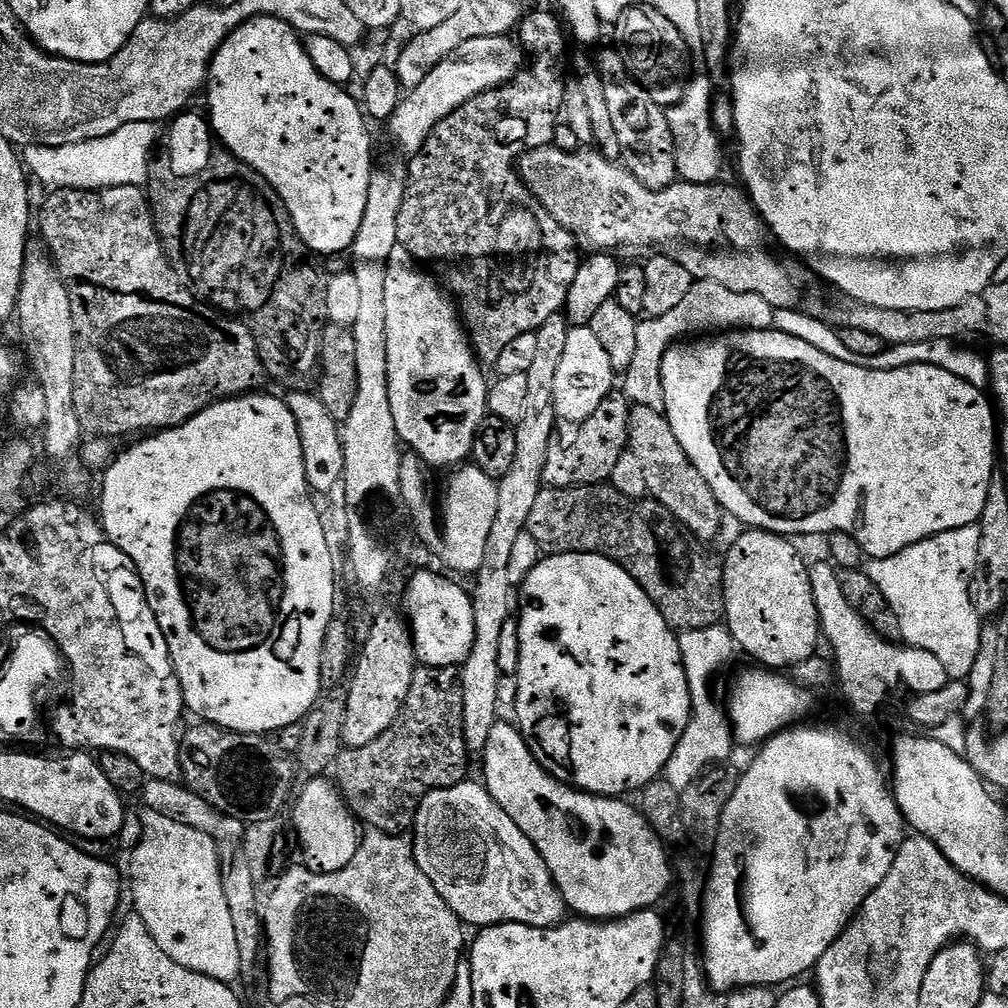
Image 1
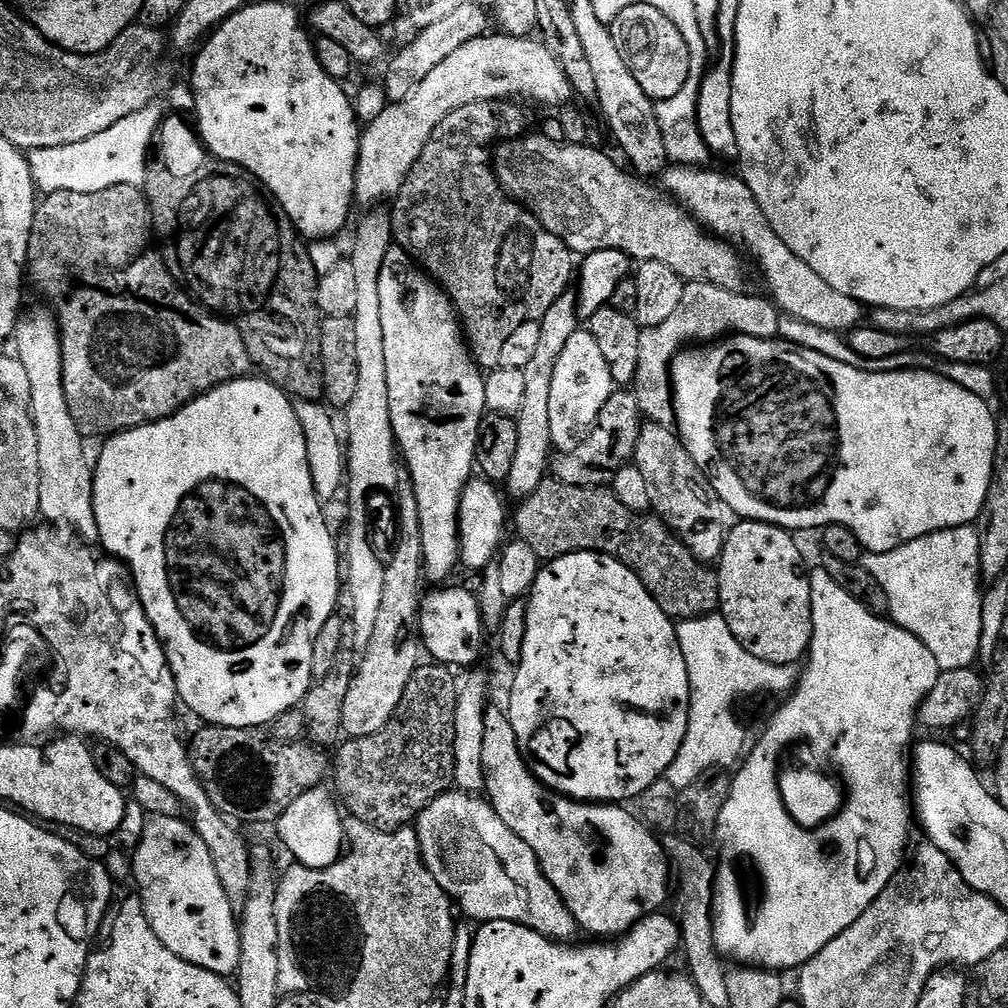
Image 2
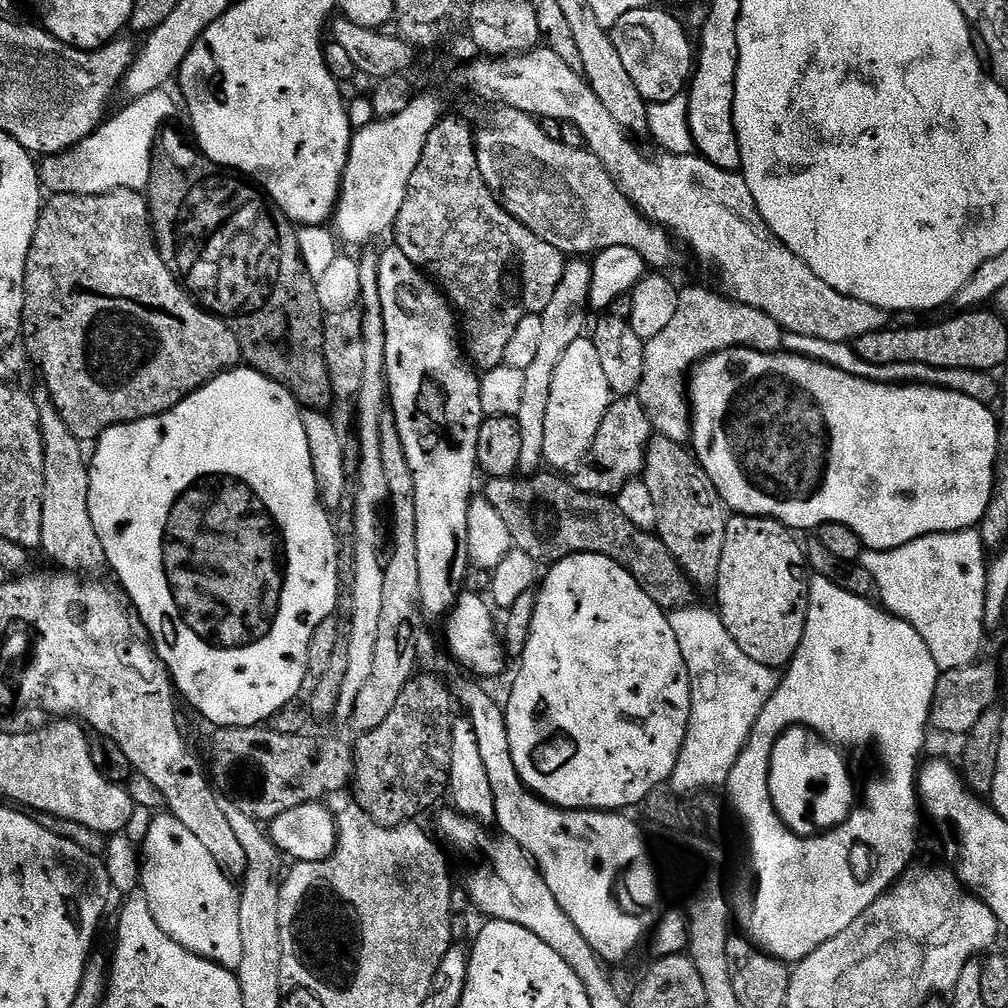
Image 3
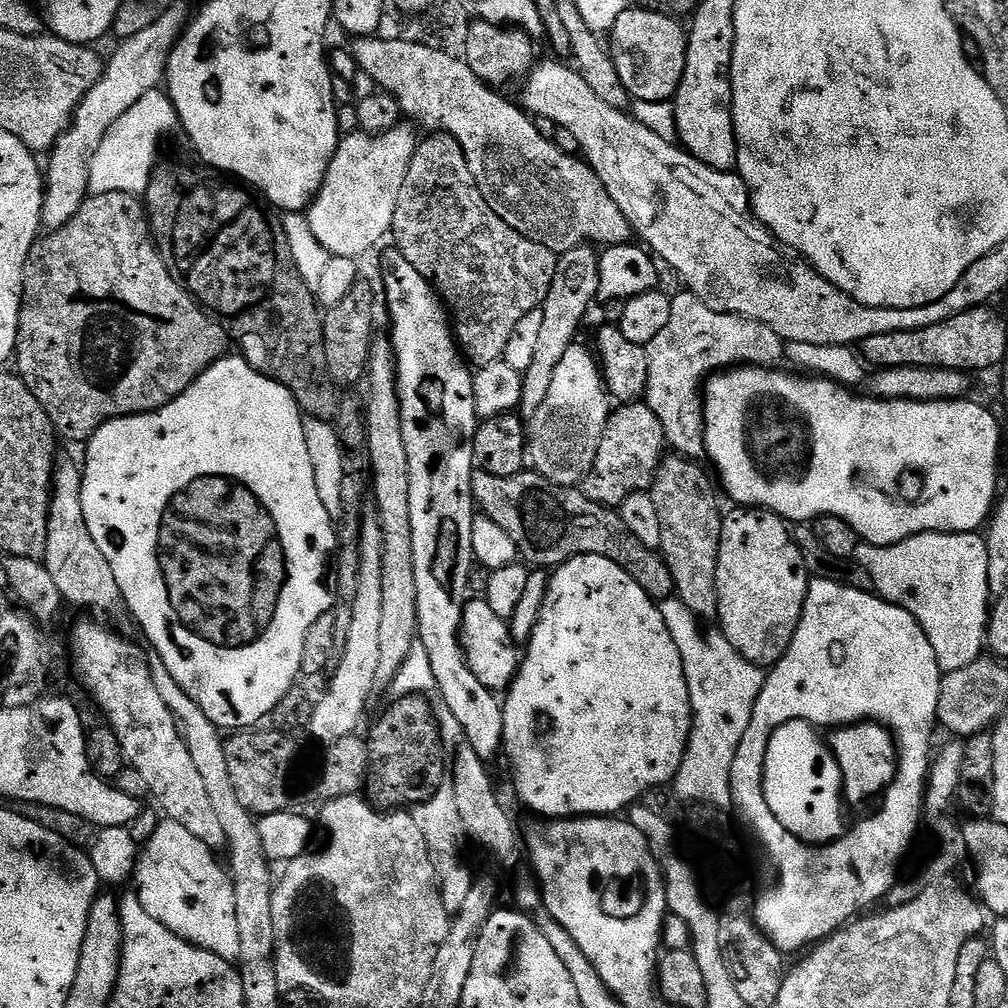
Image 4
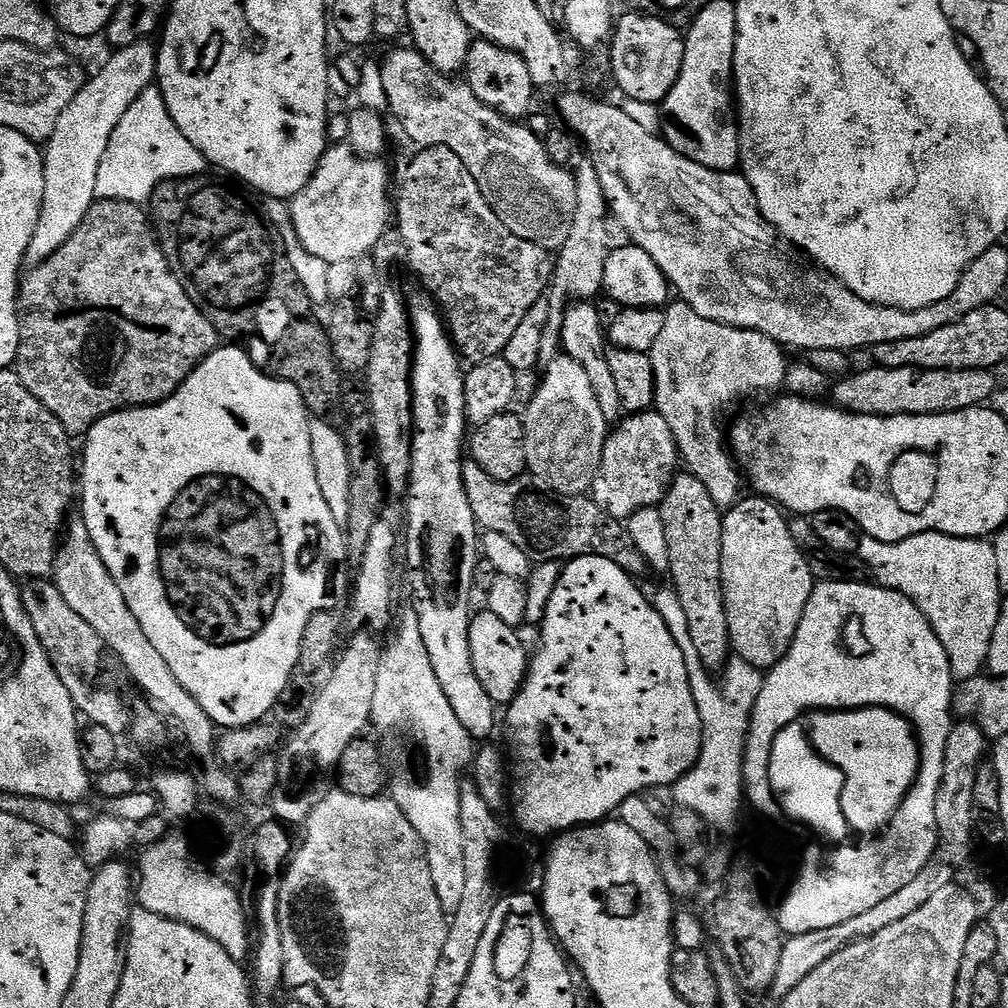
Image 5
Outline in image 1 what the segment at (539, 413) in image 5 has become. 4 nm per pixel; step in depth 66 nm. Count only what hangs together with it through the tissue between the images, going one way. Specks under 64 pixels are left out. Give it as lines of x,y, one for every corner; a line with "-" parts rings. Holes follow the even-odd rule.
590,326
569,329
566,338
565,353
558,366
554,384
554,406
559,421
584,423
586,418
598,410
598,406
613,391
616,373
610,366
610,358
603,349
602,342
595,337

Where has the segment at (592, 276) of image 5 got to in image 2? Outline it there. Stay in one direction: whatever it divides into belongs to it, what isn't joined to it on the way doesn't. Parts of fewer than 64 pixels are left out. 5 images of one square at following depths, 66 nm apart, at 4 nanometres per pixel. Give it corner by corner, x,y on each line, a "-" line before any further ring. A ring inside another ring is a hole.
569,290
564,292
546,310
546,314
540,321
540,337
533,360
524,367
526,374
526,403
522,410
515,416
518,426
518,451
514,454
514,463
506,481
509,497
523,498
534,494
538,486
542,486
550,472
550,461
554,456
554,447
550,432
550,385
554,379
554,366
558,366
558,358
565,349
566,342
581,327
582,321
576,312
576,293

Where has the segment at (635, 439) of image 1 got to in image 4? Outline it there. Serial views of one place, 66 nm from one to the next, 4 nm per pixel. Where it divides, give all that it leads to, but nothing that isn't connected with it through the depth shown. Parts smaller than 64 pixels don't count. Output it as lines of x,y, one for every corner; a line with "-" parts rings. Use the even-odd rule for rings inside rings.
665,455
658,466
656,477
652,479
650,495
658,510
658,522
662,522
659,551
667,560
668,569
676,583
675,595
697,618
712,618
718,610
716,575
722,511
720,512
720,500
716,497
717,485
713,477
708,477
700,467
699,463
686,456

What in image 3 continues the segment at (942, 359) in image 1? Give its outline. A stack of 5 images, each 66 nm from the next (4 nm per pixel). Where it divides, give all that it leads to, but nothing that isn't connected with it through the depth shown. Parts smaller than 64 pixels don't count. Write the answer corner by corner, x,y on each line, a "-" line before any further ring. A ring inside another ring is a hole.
784,332
782,336
782,350
792,352
797,356
810,357
823,364
834,366
835,369
845,370
848,374
862,377
880,383
921,383
934,385
937,388
950,388
956,393
966,394
975,401
986,405
993,405
999,399
999,383
991,373
976,371
946,370
942,367
925,366
922,363
894,363
887,366
863,364
851,345
836,342
827,342
818,338
809,338
806,335

